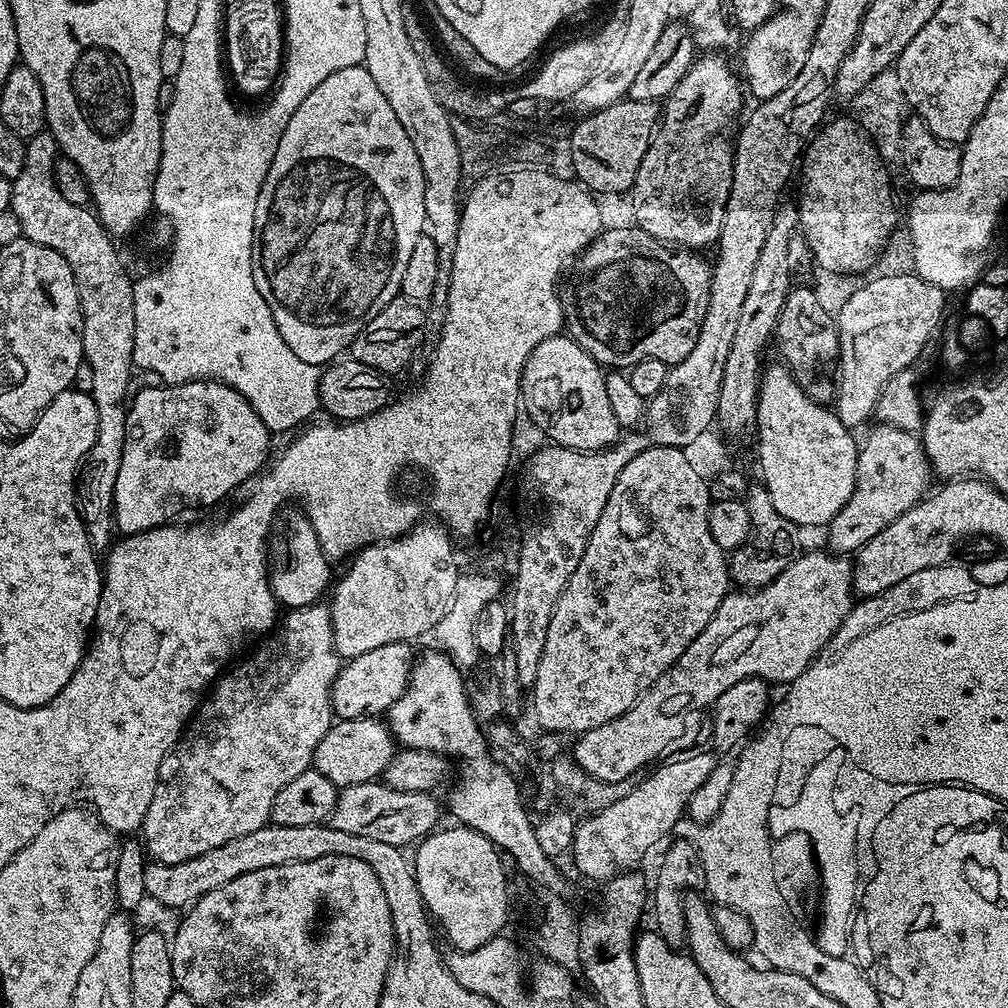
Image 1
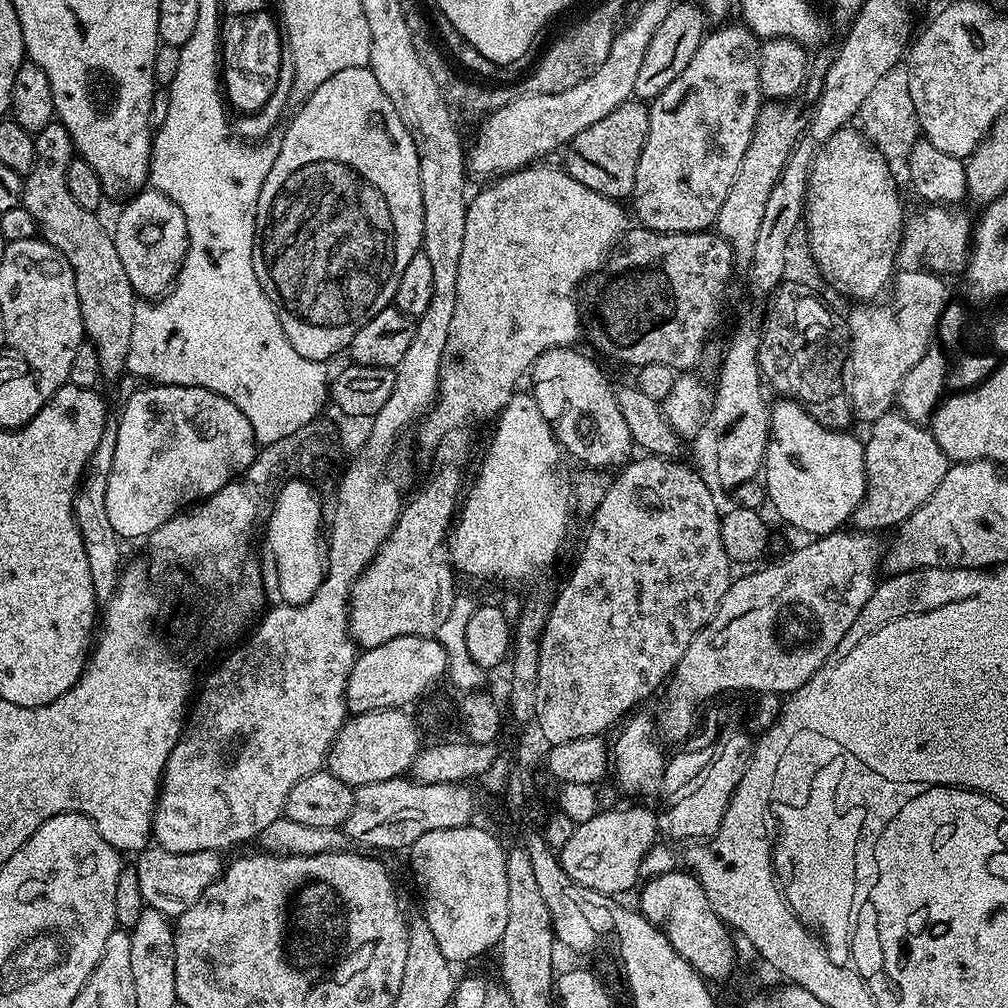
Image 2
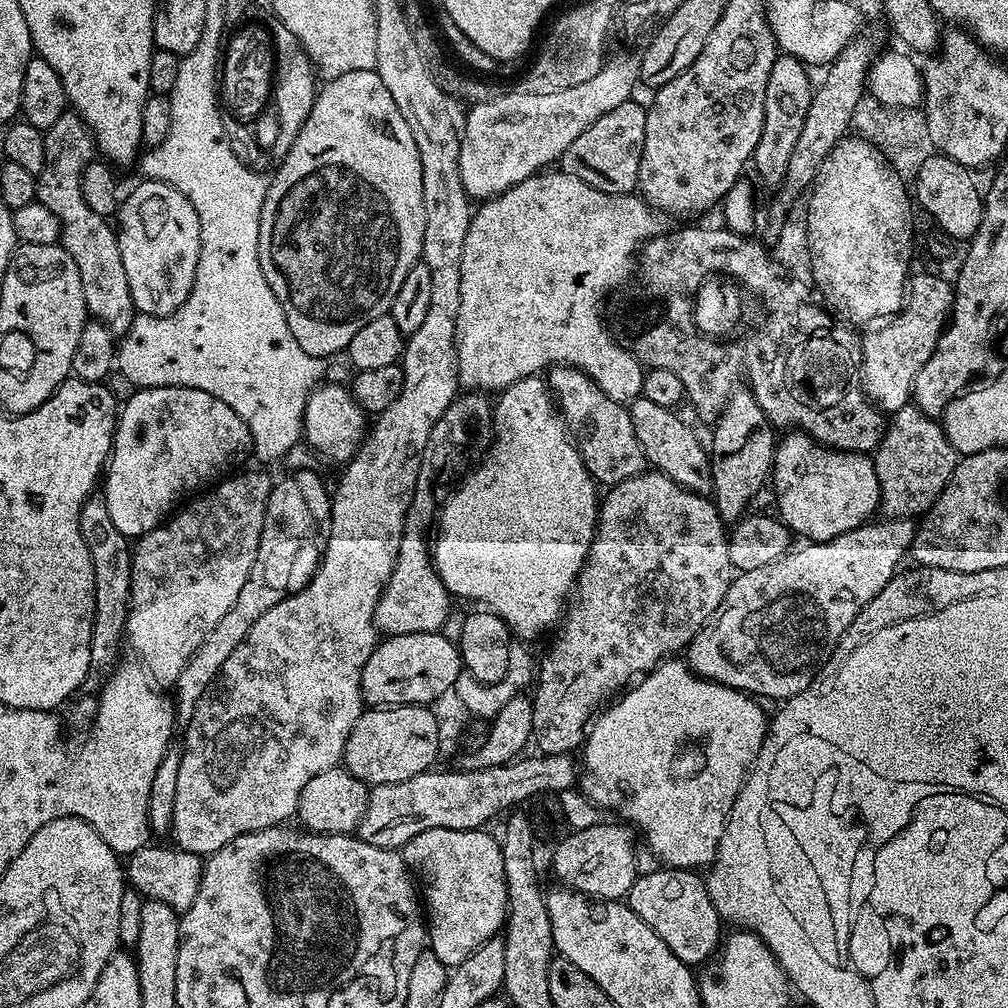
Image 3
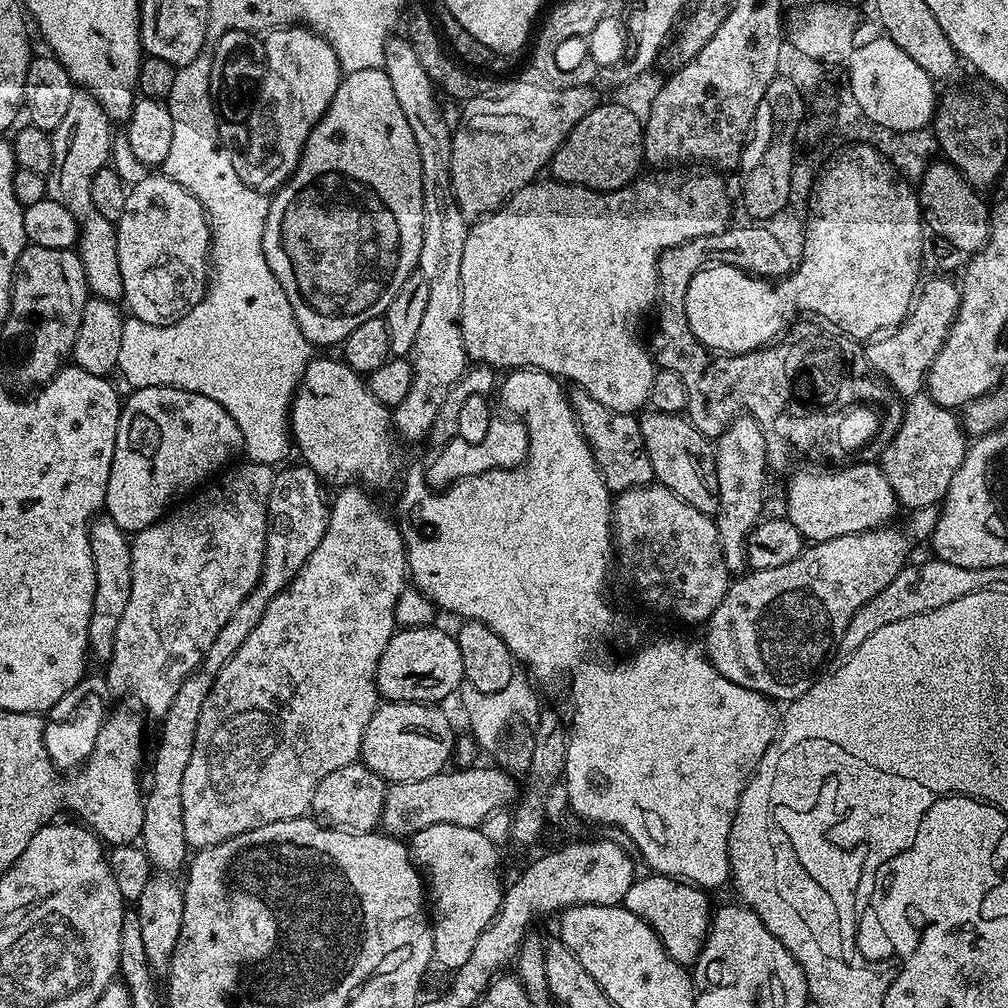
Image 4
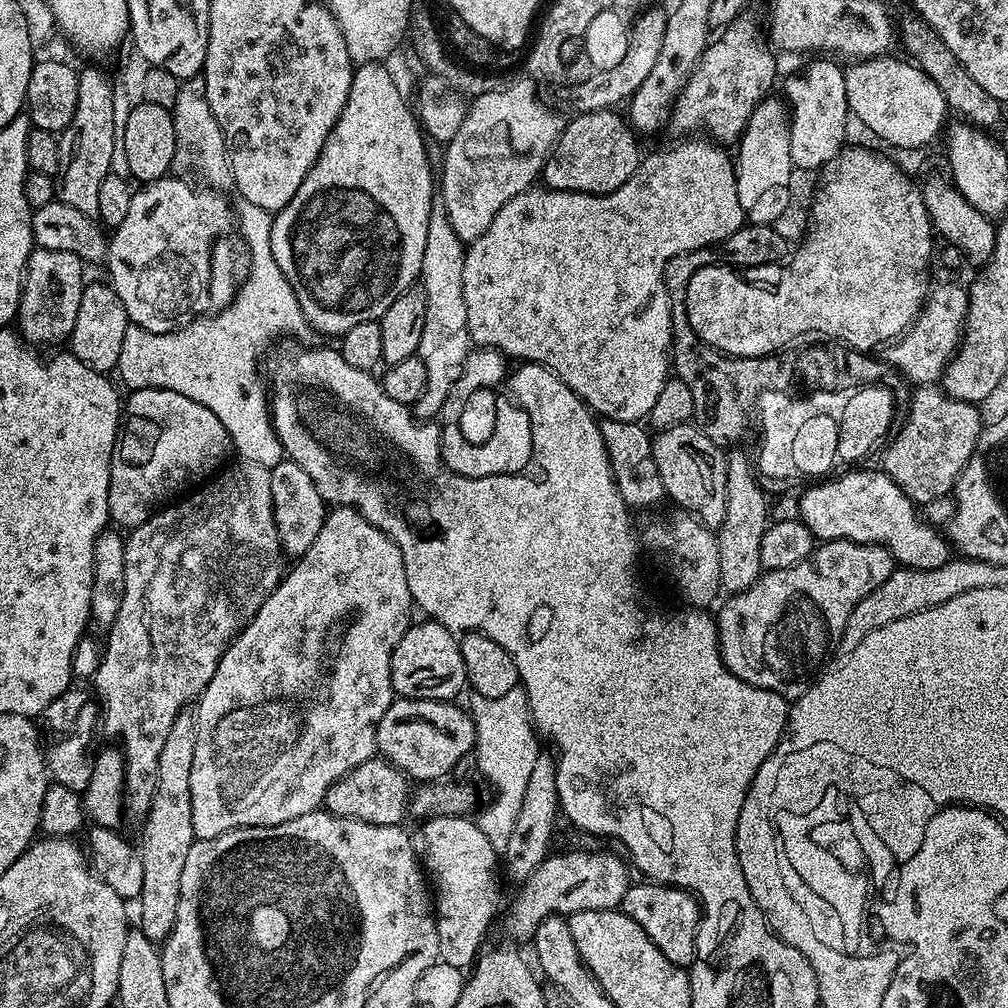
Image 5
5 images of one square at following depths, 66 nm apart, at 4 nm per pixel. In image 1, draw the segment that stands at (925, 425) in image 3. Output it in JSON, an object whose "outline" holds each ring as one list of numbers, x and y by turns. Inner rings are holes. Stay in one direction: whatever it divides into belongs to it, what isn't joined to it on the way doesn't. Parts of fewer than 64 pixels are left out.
{"outline":[[877,423,875,427,876,429,862,440,856,453,854,490,846,506,842,506,842,510,838,510,838,514,834,514,832,521,826,525,829,544,827,547,836,554,848,554,853,550,859,550,863,544,870,542,870,538,874,538,874,534,882,534,882,530,886,530,886,526,890,526,894,518,902,518,906,510,910,510,919,500,924,499,929,491,928,483,934,480,930,458,924,453,924,445,917,433,907,432,889,424]]}

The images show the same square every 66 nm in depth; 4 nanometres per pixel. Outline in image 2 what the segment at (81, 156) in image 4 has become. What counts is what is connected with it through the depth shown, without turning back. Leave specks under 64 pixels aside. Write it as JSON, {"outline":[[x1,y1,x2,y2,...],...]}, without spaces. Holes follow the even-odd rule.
{"outline":[[59,122,48,124,35,133,36,138,36,165,24,177,24,198,22,207,30,212,36,223,39,235,50,246,54,246,70,262,76,275,76,289,80,299,80,313,84,323,84,335,96,348,100,375,105,381,116,380,125,375,130,354,130,330,134,330,134,306,138,297,132,291,130,278,126,278,126,266,122,266,122,258,117,241,104,229,104,224,97,213,82,210,78,202,74,202,70,194,70,186,66,186,66,170,74,159,72,139,66,126]]}

